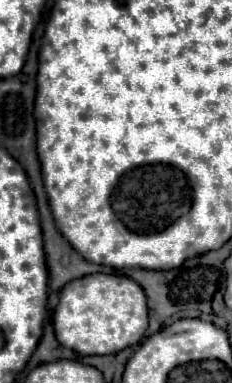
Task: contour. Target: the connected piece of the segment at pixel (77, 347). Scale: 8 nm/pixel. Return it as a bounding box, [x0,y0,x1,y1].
[53,272,147,356]

